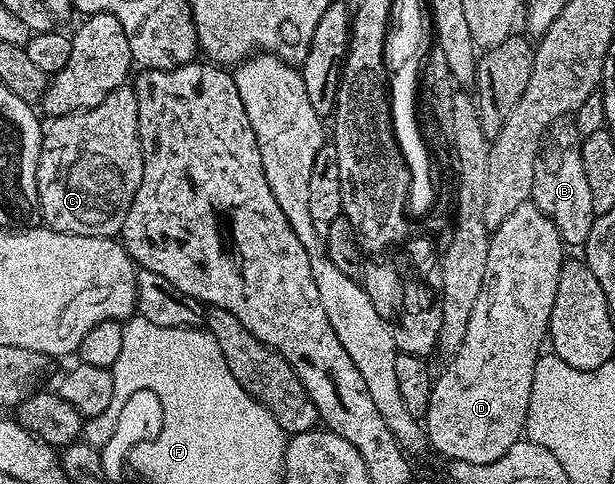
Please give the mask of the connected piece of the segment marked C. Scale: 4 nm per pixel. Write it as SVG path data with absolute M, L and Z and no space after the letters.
M132 87L117 88L99 106L52 117L44 125L36 203L44 227L67 234L116 237L142 182L139 102Z

